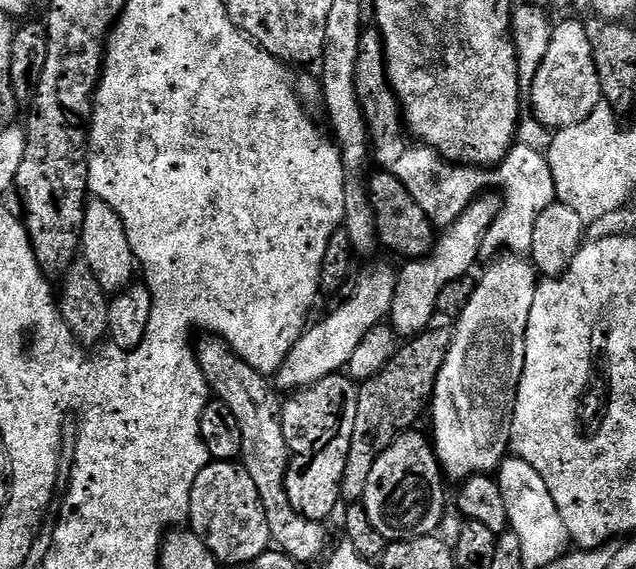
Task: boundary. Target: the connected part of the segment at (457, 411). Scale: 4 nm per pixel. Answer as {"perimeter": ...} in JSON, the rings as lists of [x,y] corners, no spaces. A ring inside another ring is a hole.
{"perimeter":[[[508,259],[512,260],[492,262],[497,264],[490,265],[484,277],[475,281],[470,302],[466,302],[462,314],[455,317],[452,344],[432,391],[430,443],[441,473],[449,481],[463,482],[474,476],[495,473],[510,452],[516,391],[526,358],[526,322],[530,318],[530,306],[534,306],[538,273],[527,259]]]}

